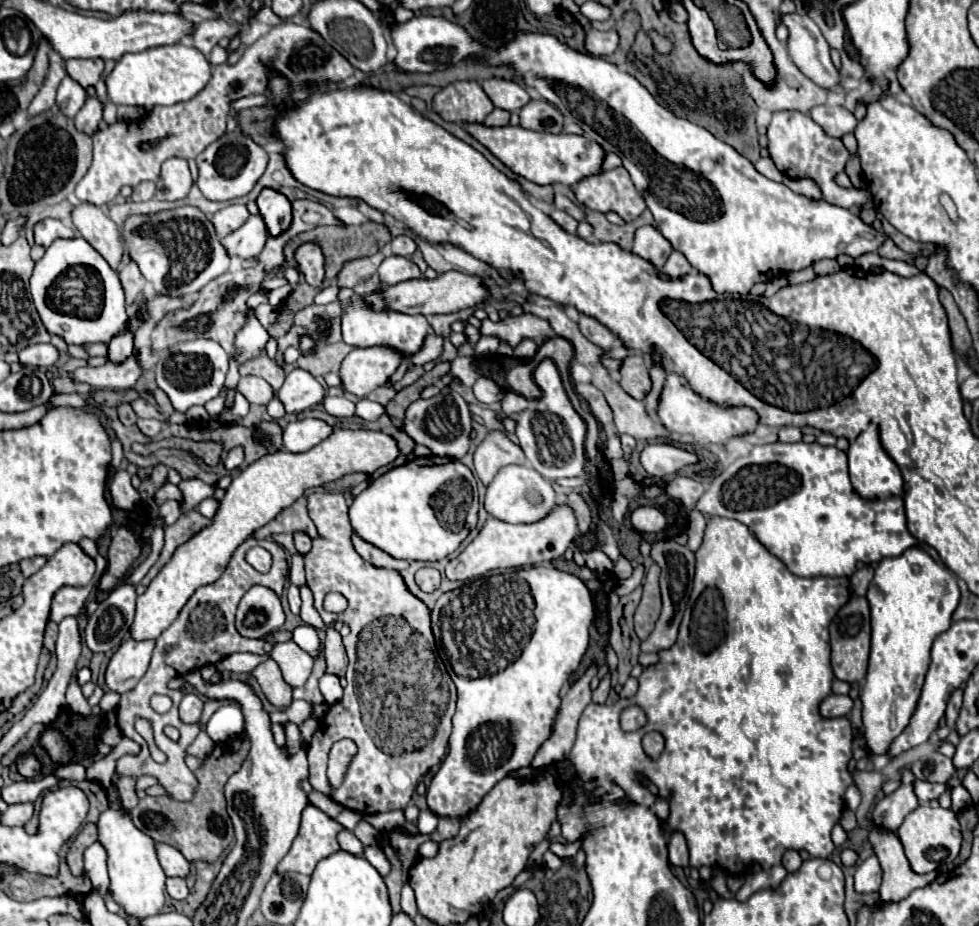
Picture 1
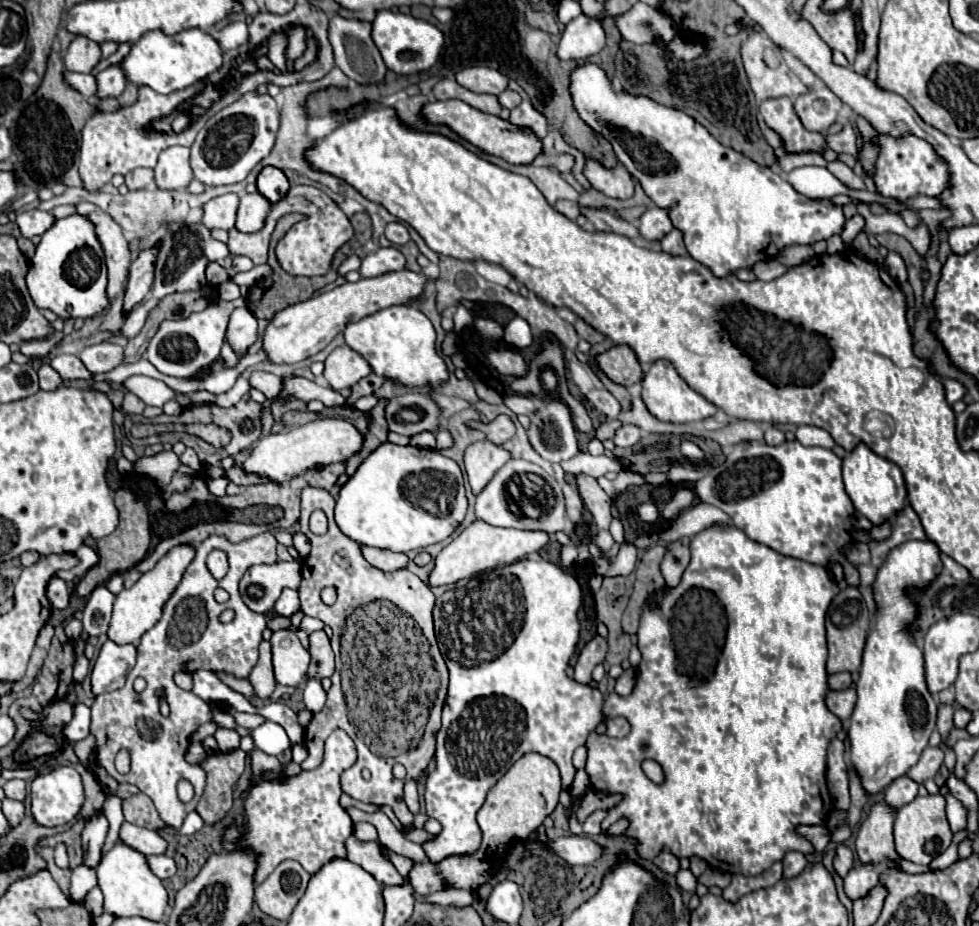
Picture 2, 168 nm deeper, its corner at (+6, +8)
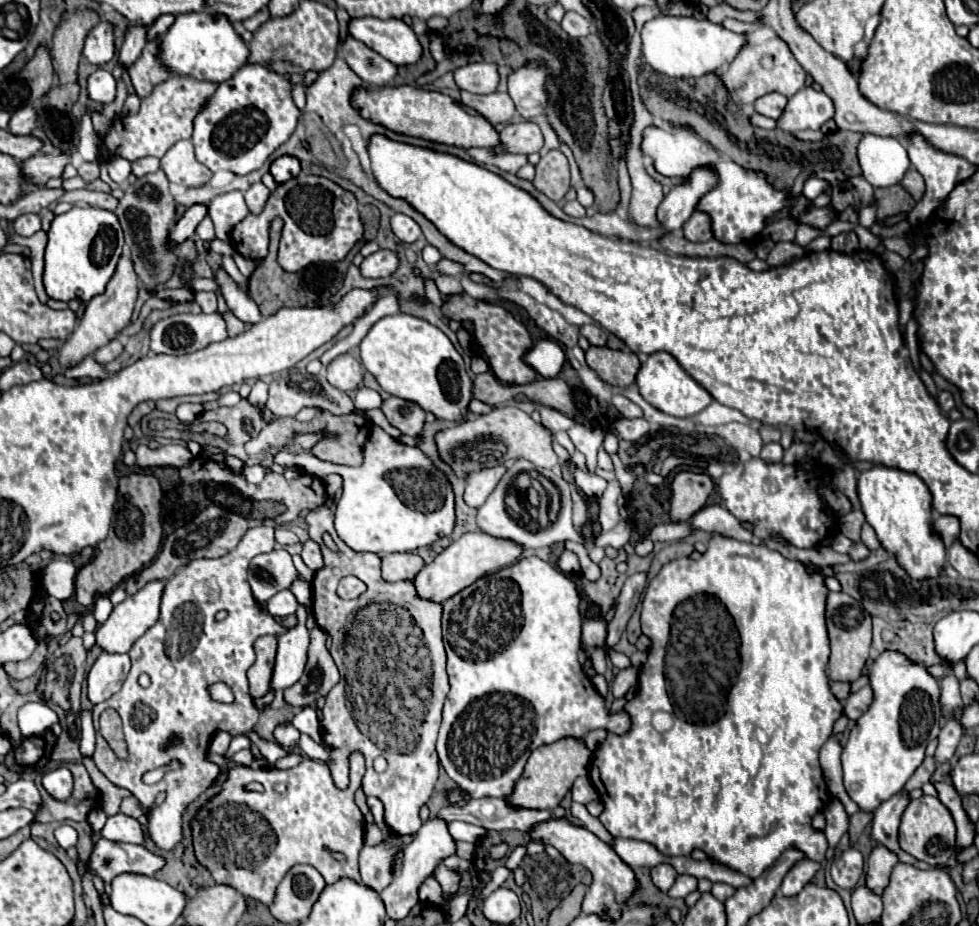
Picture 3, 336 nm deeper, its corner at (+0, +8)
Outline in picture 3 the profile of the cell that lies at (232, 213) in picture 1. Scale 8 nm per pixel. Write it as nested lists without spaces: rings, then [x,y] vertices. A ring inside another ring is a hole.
[[[229,191],[225,195],[217,195],[209,203],[209,217],[215,223],[215,233],[219,239],[229,241],[229,231],[245,219],[249,213],[247,203],[243,199],[241,191]]]

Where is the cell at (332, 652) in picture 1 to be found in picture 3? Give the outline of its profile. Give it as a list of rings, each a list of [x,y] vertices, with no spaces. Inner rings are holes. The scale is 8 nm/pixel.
[[[315,627],[311,631],[311,645],[309,645],[309,659],[305,673],[301,681],[285,689],[285,703],[299,709],[315,705],[319,697],[327,695],[331,687],[339,683],[339,671],[325,647],[325,641],[327,641],[327,633]]]

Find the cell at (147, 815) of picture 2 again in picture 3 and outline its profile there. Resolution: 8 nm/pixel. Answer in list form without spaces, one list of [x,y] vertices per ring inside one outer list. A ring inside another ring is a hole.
[[[123,797],[121,799],[121,807],[119,807],[125,815],[129,815],[129,817],[141,817],[141,815],[145,815],[143,813],[143,807],[139,805],[139,801],[135,801],[135,797]]]

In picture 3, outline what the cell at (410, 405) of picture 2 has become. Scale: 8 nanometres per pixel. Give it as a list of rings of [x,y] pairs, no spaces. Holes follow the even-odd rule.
[[[389,397],[383,401],[381,411],[385,413],[387,421],[397,427],[403,435],[411,435],[415,437],[425,421],[425,413],[423,409],[419,409],[419,405],[399,399],[399,397]]]

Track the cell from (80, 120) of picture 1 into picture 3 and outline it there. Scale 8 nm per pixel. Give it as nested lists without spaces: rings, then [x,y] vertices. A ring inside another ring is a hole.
[[[131,25],[127,35],[125,35],[125,43],[119,51],[119,63],[127,69],[127,65],[131,65],[131,61],[135,61],[145,45],[145,37],[147,37],[147,29],[149,25]]]

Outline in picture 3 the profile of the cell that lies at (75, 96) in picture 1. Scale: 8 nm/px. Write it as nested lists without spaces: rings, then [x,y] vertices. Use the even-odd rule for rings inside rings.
[[[97,69],[87,77],[87,95],[91,101],[95,103],[111,103],[117,95],[117,87],[115,87],[115,77],[105,71],[105,69]]]

